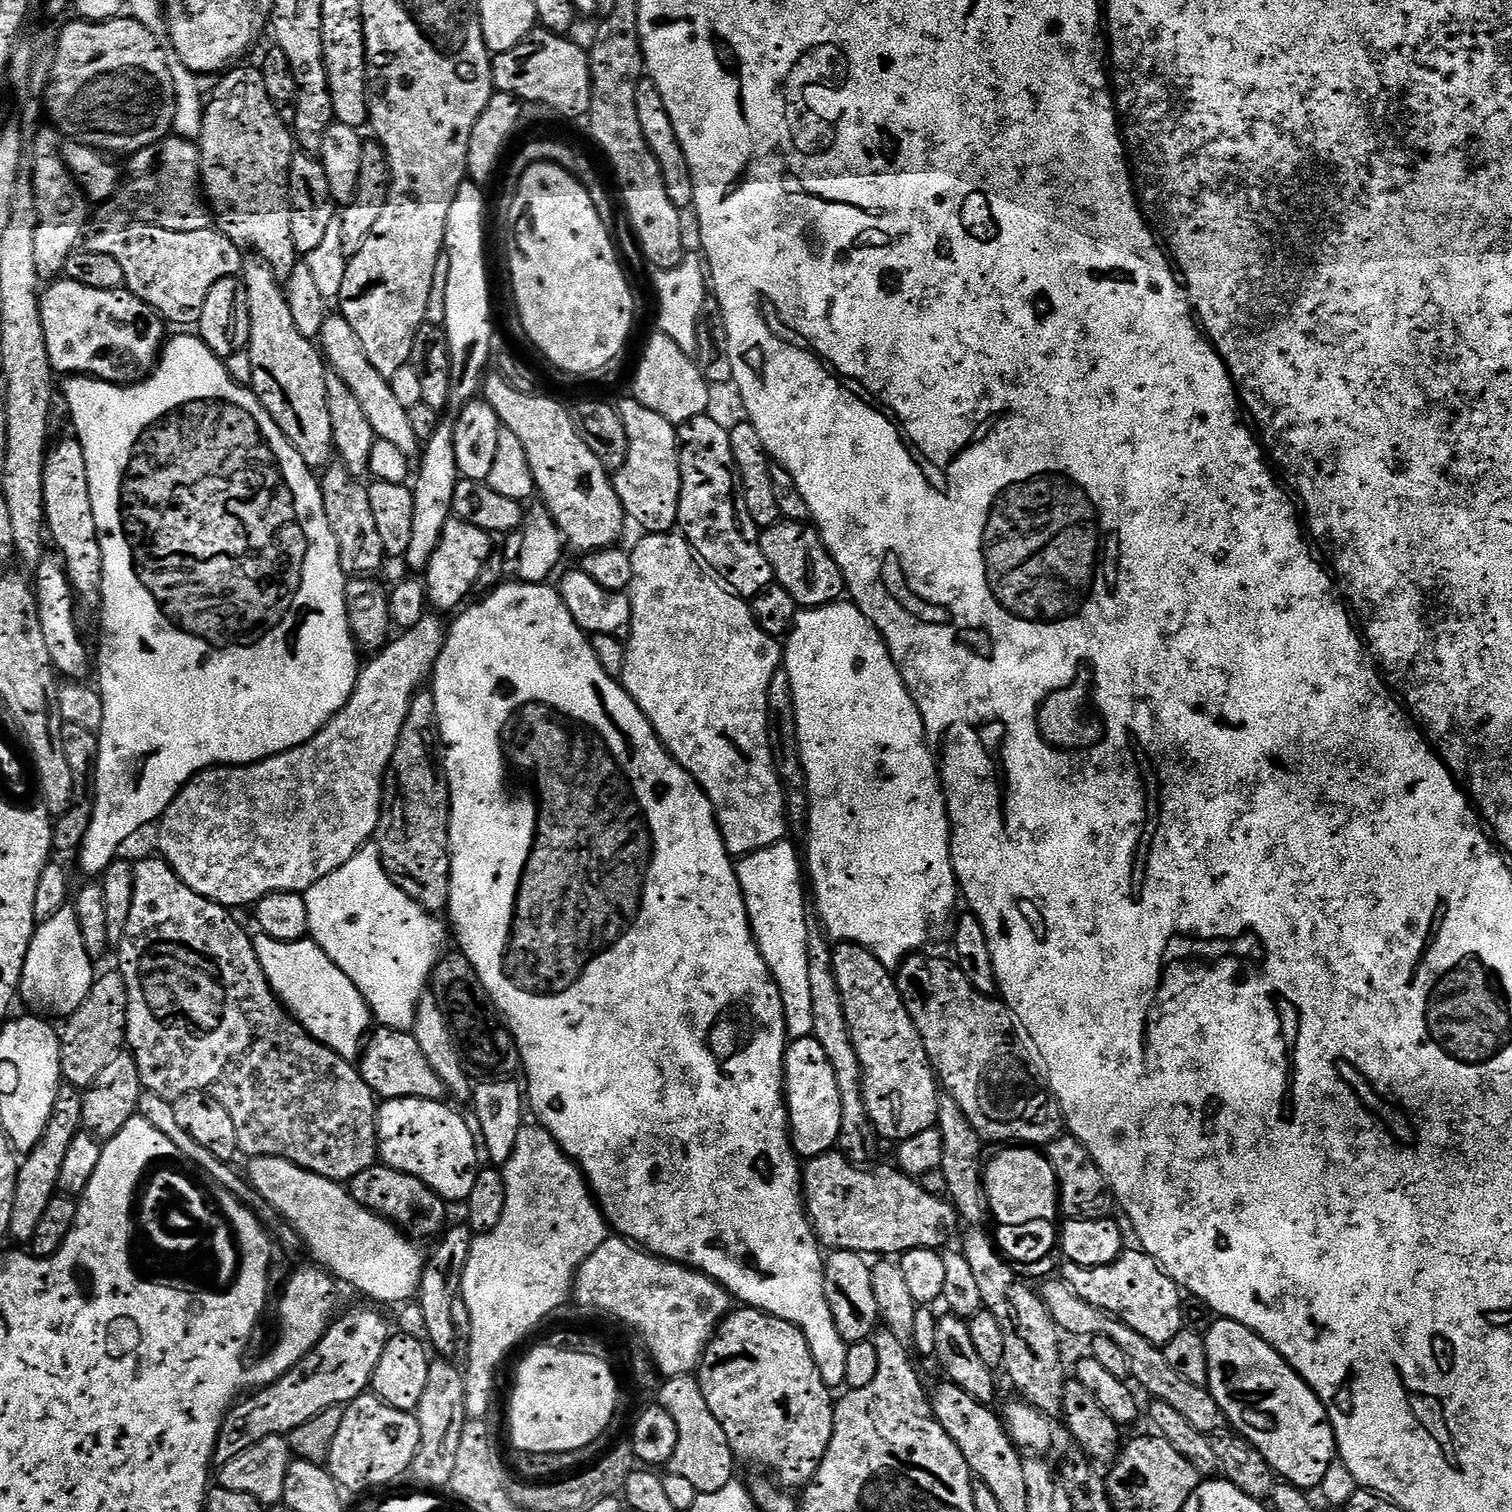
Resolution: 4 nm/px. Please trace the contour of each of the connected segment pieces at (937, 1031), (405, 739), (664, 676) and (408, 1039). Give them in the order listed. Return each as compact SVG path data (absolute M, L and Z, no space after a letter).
M913 954L909 956L908 959L899 966L894 979L896 981L896 989L900 991L902 1002L906 1006L906 1010L910 1014L910 1018L914 1022L914 1026L918 1030L922 1042L926 1046L926 1054L928 1055L928 1060L932 1063L932 1071L936 1073L943 1091L947 1093L947 1095L952 1096L954 1102L958 1102L962 1114L966 1114L966 1118L970 1118L974 1130L985 1141L1019 1142L1024 1146L1047 1146L1051 1144L1053 1140L1058 1139L1058 1137L1062 1135L1066 1125L1060 1110L1060 1103L1056 1101L1056 1095L1052 1093L1047 1071L1042 1062L1042 1058L1038 1054L1038 1050L1034 1046L1034 1042L1022 1031L1020 1025L1016 1023L1011 1010L1008 1009L1008 1005L1005 1004L1003 1000L991 996L983 996L981 992L977 992L976 987L966 978L966 974L962 974L962 970L956 967L951 959L939 960L936 956L924 955L925 954Z
M421 690L410 702L402 734L398 734L398 746L394 758L384 776L384 806L380 810L378 843L384 857L384 869L403 892L422 905L428 912L440 914L448 907L450 878L452 877L452 854L450 826L452 825L452 800L448 796L448 777L444 774L442 741L438 727L436 699L431 691Z
M653 532L641 535L636 548L632 553L632 586L630 599L632 602L632 626L626 636L626 670L622 677L622 683L630 698L642 710L642 714L652 724L668 753L691 774L700 788L710 798L712 807L716 810L716 821L720 824L720 833L724 839L724 845L728 855L733 858L749 856L766 846L774 846L785 839L790 825L788 814L788 797L780 775L776 769L776 763L772 757L772 747L768 737L768 691L770 682L774 682L774 674L782 668L782 644L775 636L771 636L758 624L752 613L751 603L745 597L736 595L715 570L694 550L694 546L685 540L683 535L669 534L666 532Z
M383 1026L377 1027L371 1033L367 1043L363 1045L358 1067L366 1086L370 1086L370 1090L376 1093L381 1101L397 1100L398 1098L439 1101L445 1099L446 1089L442 1078L438 1076L434 1066L430 1066L430 1062L426 1062L426 1054L422 1054L418 1042L411 1032Z

